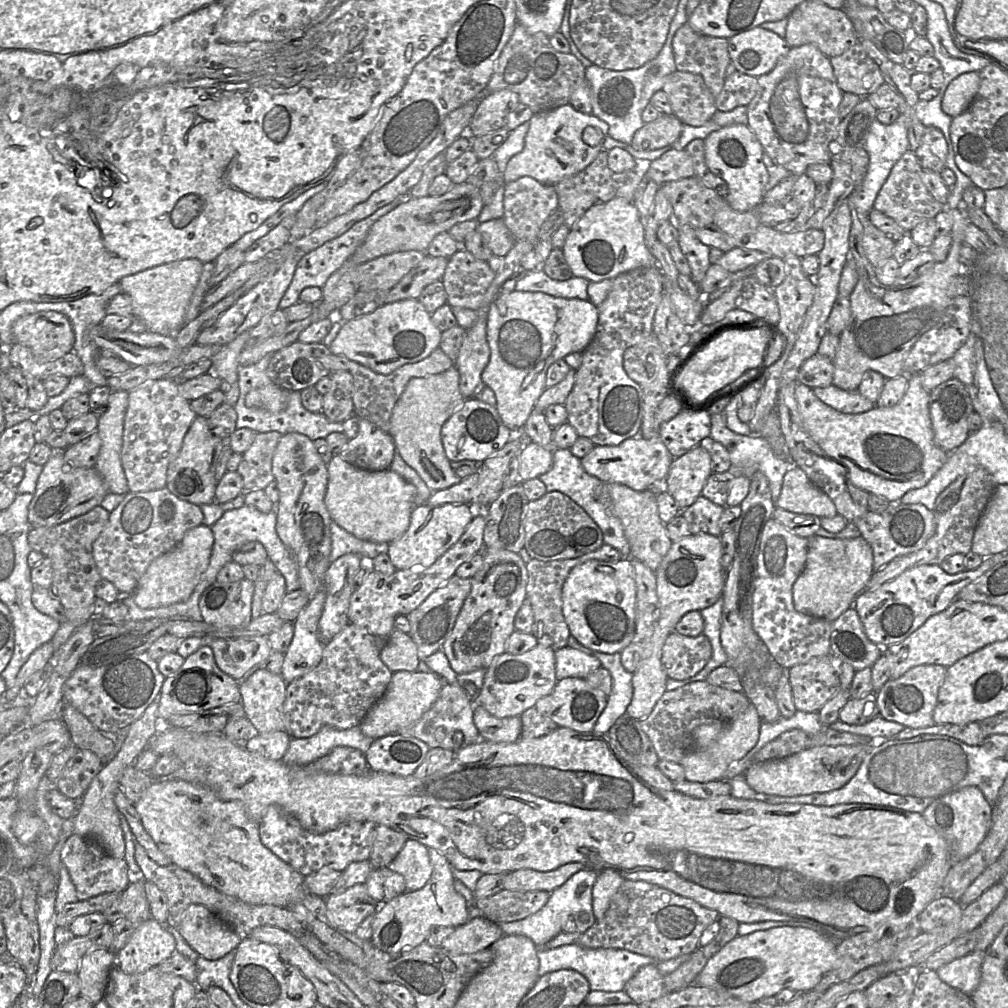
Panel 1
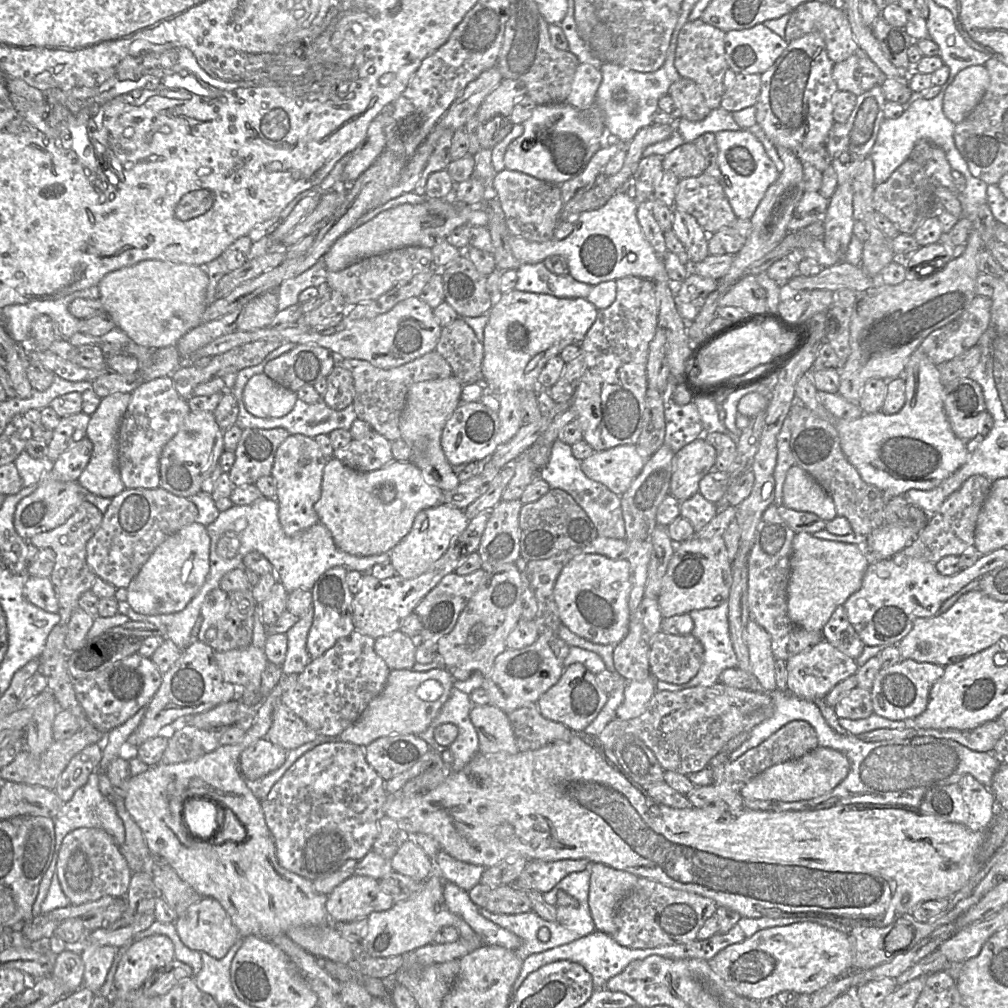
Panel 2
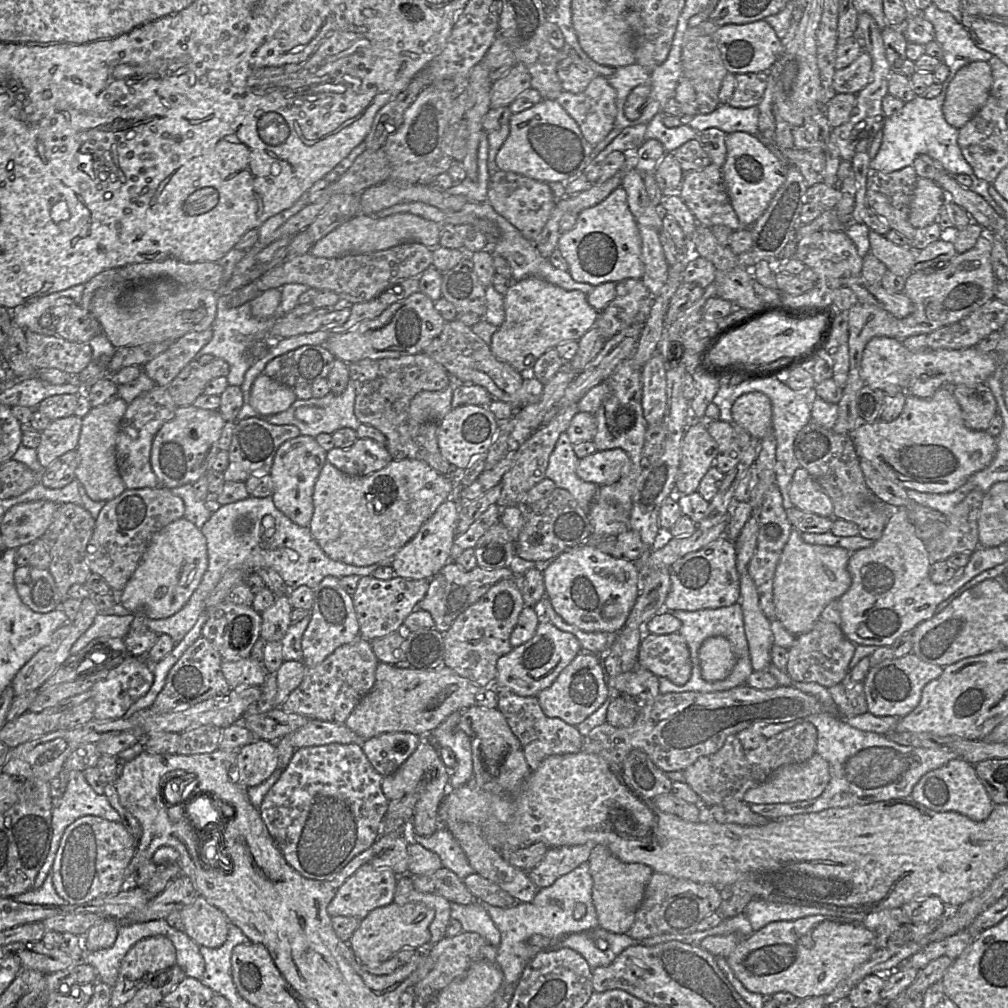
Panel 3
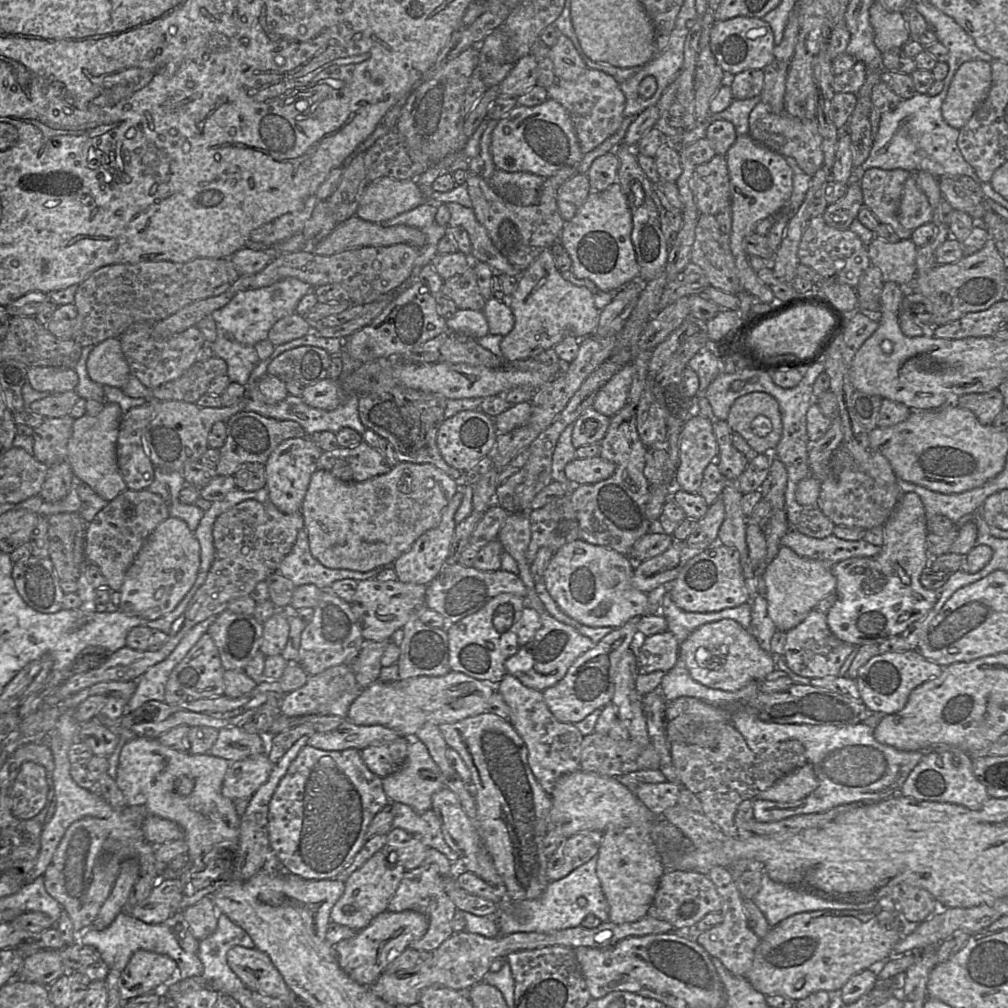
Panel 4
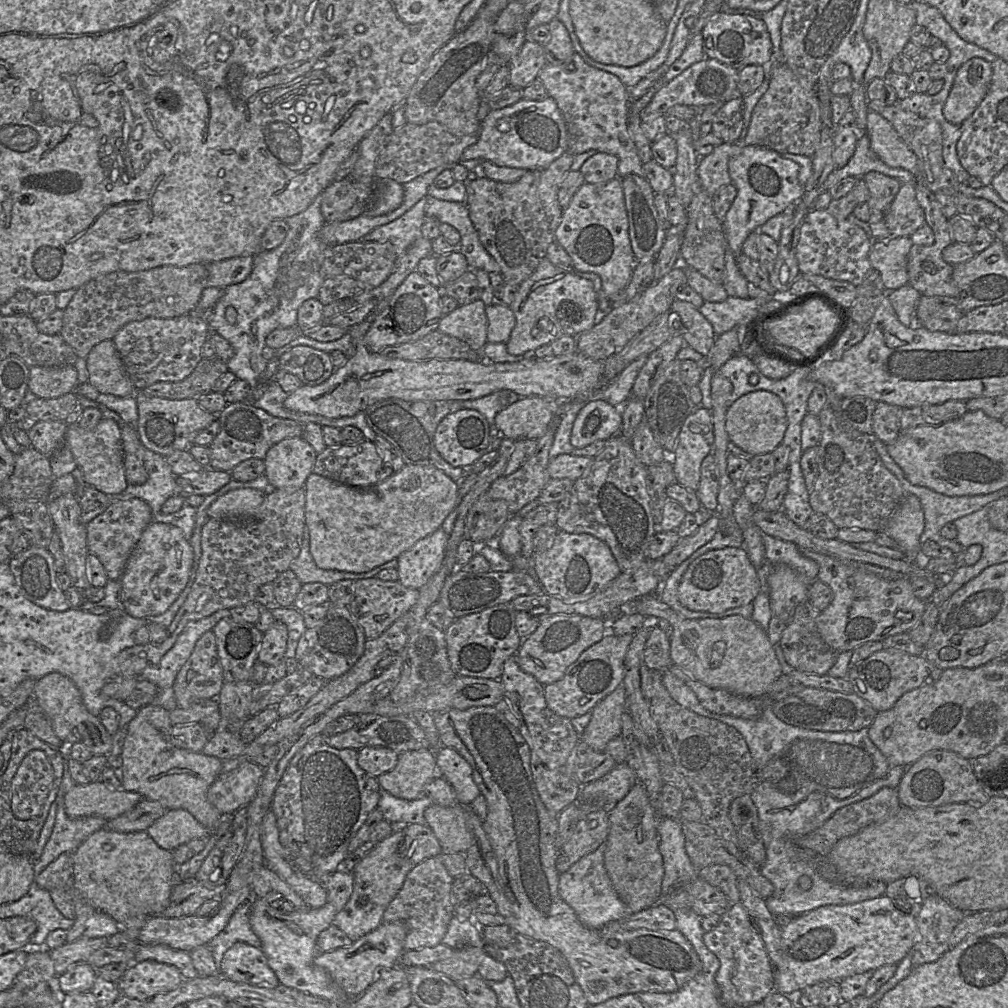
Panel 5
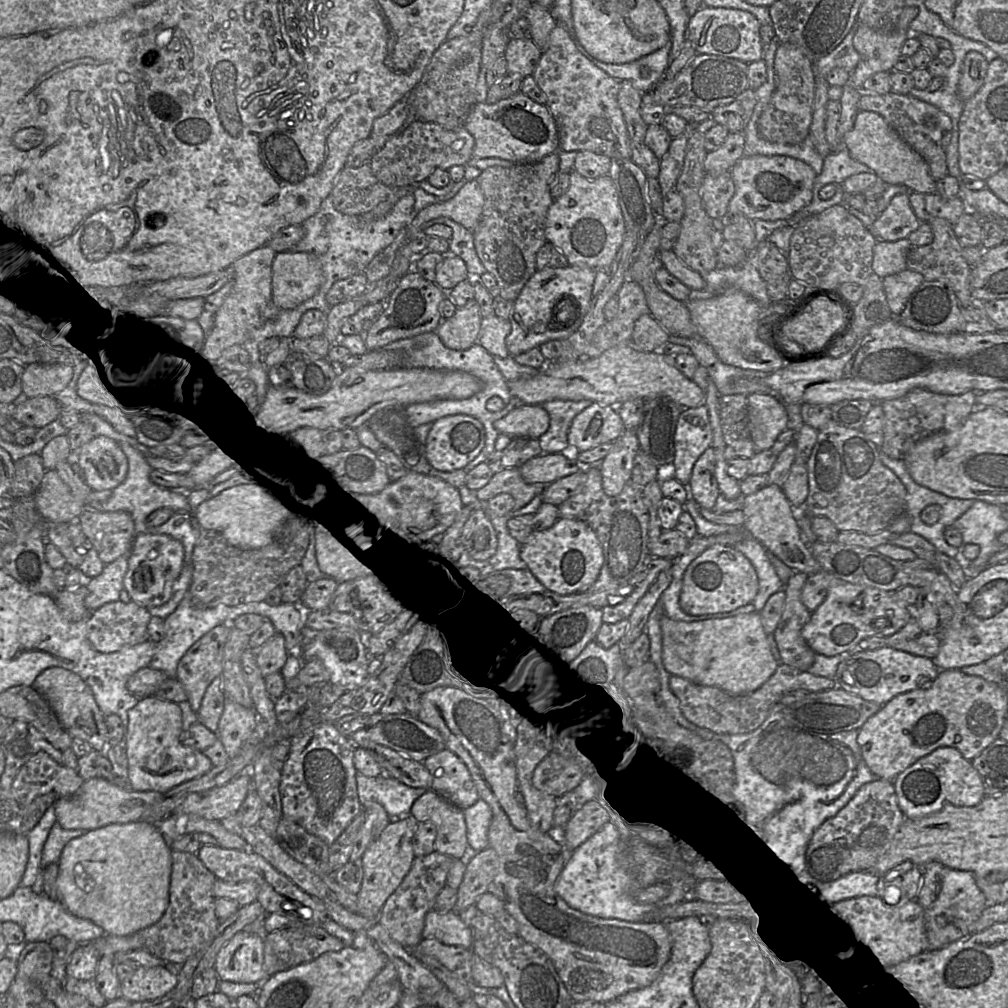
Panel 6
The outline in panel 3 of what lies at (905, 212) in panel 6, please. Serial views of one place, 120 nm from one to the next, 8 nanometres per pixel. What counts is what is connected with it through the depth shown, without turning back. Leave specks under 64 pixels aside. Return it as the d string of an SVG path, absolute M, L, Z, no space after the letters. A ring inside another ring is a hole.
M918 177L910 203L910 224L917 229L936 222L940 208L947 200L949 200L948 196L935 181Z

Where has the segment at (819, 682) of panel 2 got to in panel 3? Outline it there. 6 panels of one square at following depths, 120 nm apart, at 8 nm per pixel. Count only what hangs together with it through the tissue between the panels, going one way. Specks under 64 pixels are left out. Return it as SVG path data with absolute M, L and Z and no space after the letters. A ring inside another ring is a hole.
M818 620L812 630L796 636L787 651L786 672L793 681L814 682L826 688L841 683L849 671L855 646L842 632L840 626Z

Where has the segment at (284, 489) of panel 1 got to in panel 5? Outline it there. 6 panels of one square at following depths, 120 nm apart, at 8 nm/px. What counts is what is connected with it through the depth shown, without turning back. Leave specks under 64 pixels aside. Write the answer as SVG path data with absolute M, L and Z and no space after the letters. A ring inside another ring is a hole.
M302 437L283 439L266 453L264 475L275 489L304 487L316 457L313 447Z

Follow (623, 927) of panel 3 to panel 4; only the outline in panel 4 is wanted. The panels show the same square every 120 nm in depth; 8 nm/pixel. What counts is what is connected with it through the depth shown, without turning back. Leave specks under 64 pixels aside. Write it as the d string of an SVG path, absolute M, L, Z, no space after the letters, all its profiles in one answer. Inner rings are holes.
M608 827L597 853L596 874L609 905L609 922L624 924L646 916L664 873L663 858L650 834L642 834L636 827Z

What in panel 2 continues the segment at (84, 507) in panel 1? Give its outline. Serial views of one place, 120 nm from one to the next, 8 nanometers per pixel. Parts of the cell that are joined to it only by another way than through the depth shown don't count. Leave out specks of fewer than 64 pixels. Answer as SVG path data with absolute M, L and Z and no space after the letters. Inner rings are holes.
M48 463L48 469L38 482L38 488L29 496L21 499L16 506L14 513L14 528L18 535L26 541L29 541L36 534L47 532L60 526L75 513L83 501L86 501L85 494L87 490L84 489L78 481L63 482L55 480L49 471L50 464L51 463Z

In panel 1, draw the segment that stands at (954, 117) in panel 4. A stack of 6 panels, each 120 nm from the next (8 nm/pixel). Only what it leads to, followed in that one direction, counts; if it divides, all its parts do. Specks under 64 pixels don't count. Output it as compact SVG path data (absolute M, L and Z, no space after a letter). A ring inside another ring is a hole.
M966 72L956 77L942 99L943 112L952 118L963 113L977 95L979 86L979 72Z

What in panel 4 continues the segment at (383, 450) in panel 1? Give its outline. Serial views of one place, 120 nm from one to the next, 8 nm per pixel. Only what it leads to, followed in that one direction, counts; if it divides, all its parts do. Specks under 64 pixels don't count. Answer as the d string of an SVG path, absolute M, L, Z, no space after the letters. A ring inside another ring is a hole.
M363 440L351 448L337 447L323 451L318 469L325 470L345 482L363 482L391 470L386 458Z

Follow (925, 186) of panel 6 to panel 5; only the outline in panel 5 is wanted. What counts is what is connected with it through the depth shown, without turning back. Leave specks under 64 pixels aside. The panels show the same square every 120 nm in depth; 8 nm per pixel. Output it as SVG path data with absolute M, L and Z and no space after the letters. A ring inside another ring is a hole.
M869 110L866 134L871 149L885 164L893 168L903 168L915 176L919 175L916 155L886 118Z

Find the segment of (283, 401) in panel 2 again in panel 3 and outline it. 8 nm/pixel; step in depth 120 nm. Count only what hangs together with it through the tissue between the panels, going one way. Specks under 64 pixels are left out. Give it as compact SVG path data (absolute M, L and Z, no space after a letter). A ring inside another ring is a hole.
M265 374L259 375L250 390L250 405L263 415L287 410L298 399L293 388L281 384Z

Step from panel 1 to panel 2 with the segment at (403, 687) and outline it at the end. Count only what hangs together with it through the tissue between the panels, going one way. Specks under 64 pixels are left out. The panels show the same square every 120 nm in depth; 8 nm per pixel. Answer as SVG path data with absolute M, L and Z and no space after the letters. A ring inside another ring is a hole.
M445 668L430 671L391 670L384 689L365 708L359 718L338 736L342 742L365 747L388 735L423 733L448 700L454 678Z

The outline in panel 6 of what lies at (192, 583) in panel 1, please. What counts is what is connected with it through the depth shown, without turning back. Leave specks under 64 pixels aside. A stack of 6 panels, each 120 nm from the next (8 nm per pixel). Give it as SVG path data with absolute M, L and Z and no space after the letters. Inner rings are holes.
M140 533L136 535L128 569L124 576L124 589L132 602L149 609L166 603L172 594L172 587L184 565L184 547L179 540L166 534Z

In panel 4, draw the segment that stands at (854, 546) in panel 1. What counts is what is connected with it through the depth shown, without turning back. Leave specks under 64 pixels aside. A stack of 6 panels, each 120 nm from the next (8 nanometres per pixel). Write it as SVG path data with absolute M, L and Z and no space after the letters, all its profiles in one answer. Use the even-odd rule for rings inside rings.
M780 546L776 557L766 566L763 580L766 587L767 611L776 629L787 632L800 624L828 594L836 594L836 577L831 564L801 557L792 549Z

